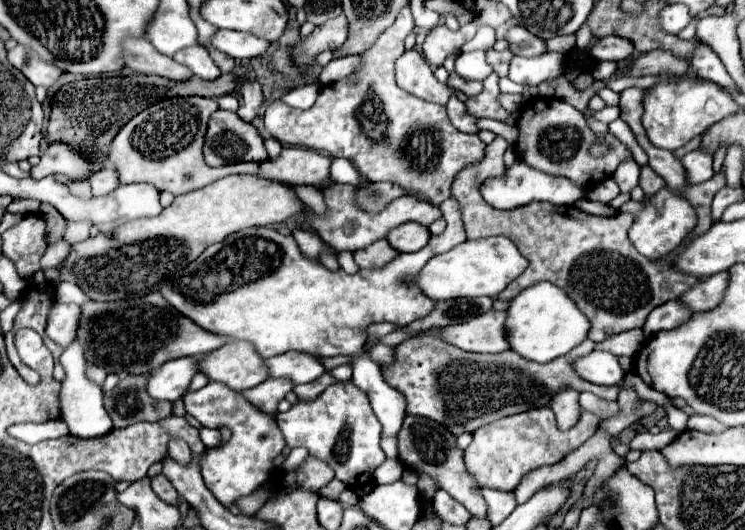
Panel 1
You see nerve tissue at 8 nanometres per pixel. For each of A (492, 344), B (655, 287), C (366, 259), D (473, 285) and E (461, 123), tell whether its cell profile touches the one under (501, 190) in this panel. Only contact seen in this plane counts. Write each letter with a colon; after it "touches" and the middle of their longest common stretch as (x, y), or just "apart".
A: apart
B: touches (520, 205)
C: apart
D: apart
E: apart

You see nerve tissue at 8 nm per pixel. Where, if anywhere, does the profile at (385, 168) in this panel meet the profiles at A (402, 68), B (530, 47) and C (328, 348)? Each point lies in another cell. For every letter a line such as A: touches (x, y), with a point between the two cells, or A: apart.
A: touches (408, 91)
B: apart
C: touches (443, 201)

